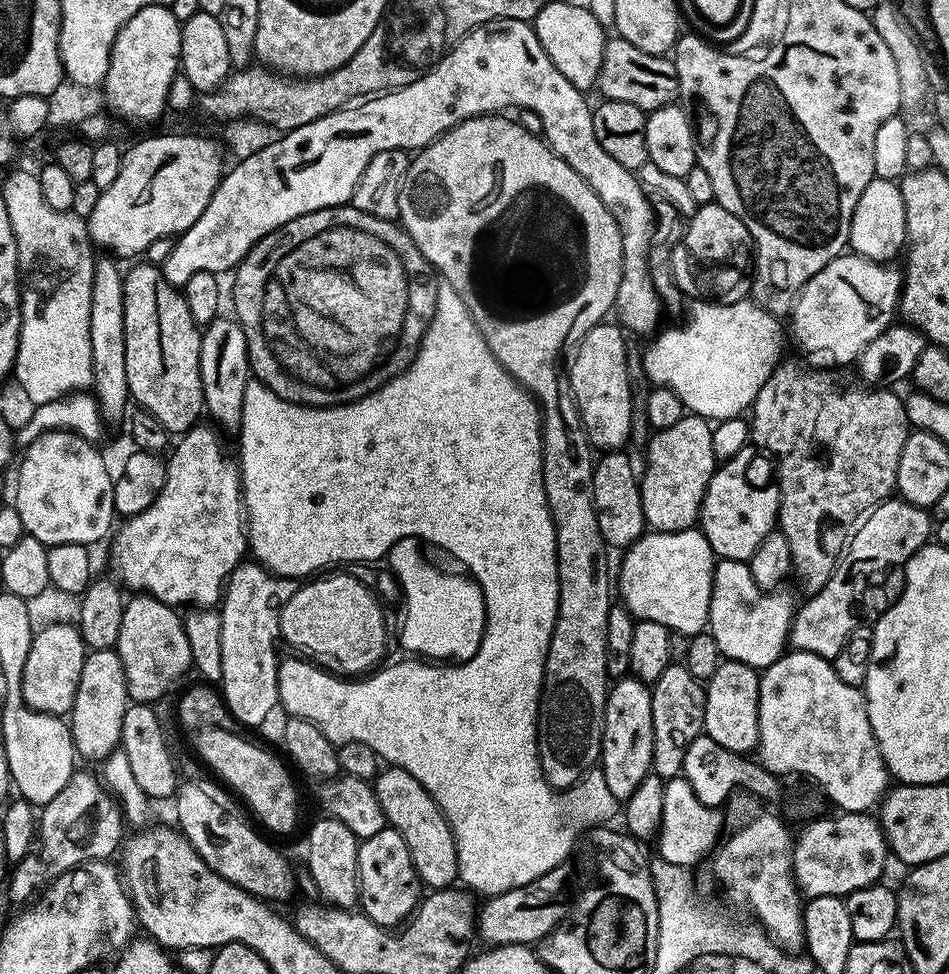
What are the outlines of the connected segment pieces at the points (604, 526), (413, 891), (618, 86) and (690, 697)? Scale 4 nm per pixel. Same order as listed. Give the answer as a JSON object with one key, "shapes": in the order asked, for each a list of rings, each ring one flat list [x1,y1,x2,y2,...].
{"shapes":[[[627,451,604,452,595,461,592,470,592,497,598,518,598,530,602,530,602,538,609,549,626,550,639,536,646,531,642,498,640,497,640,481,638,472,632,469,632,460]],[[385,826,368,840,359,841,358,870,360,871,359,907,380,928,395,929,417,911,422,899,422,881,410,858,406,838,391,826]],[[612,38,604,45,598,92,601,92,599,95,605,100,634,102,634,106,638,106,647,114,655,108,673,103,679,97,680,83,675,63,668,56,646,54,646,50,630,46,630,42]],[[669,664,652,689,652,772,670,781,684,770,686,750,704,730,705,685,684,664]]]}

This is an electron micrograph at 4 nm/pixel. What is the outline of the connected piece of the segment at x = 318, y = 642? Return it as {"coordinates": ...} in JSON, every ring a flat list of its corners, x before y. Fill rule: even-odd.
{"coordinates":[[350,574,315,580,309,581,305,588,297,587,296,593,281,606,280,640,297,648,300,651,297,653,314,658,329,673,344,678,356,678,375,669,388,644,388,624,377,598]]}

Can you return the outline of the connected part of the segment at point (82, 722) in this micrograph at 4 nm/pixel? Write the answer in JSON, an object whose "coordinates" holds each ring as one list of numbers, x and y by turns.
{"coordinates":[[115,649,89,651,85,655,75,704,68,716,72,741,81,761,103,763,115,753,121,743,122,720,129,704,125,667]]}

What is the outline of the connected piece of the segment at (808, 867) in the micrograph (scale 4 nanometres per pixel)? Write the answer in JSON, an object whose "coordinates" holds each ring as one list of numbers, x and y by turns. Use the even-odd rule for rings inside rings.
{"coordinates":[[840,812,833,820,812,820,794,840,794,875,796,887,805,897,843,896,857,892,859,888,871,888,881,879,884,863,890,860,888,841,884,839,884,829,875,815,868,812]]}

